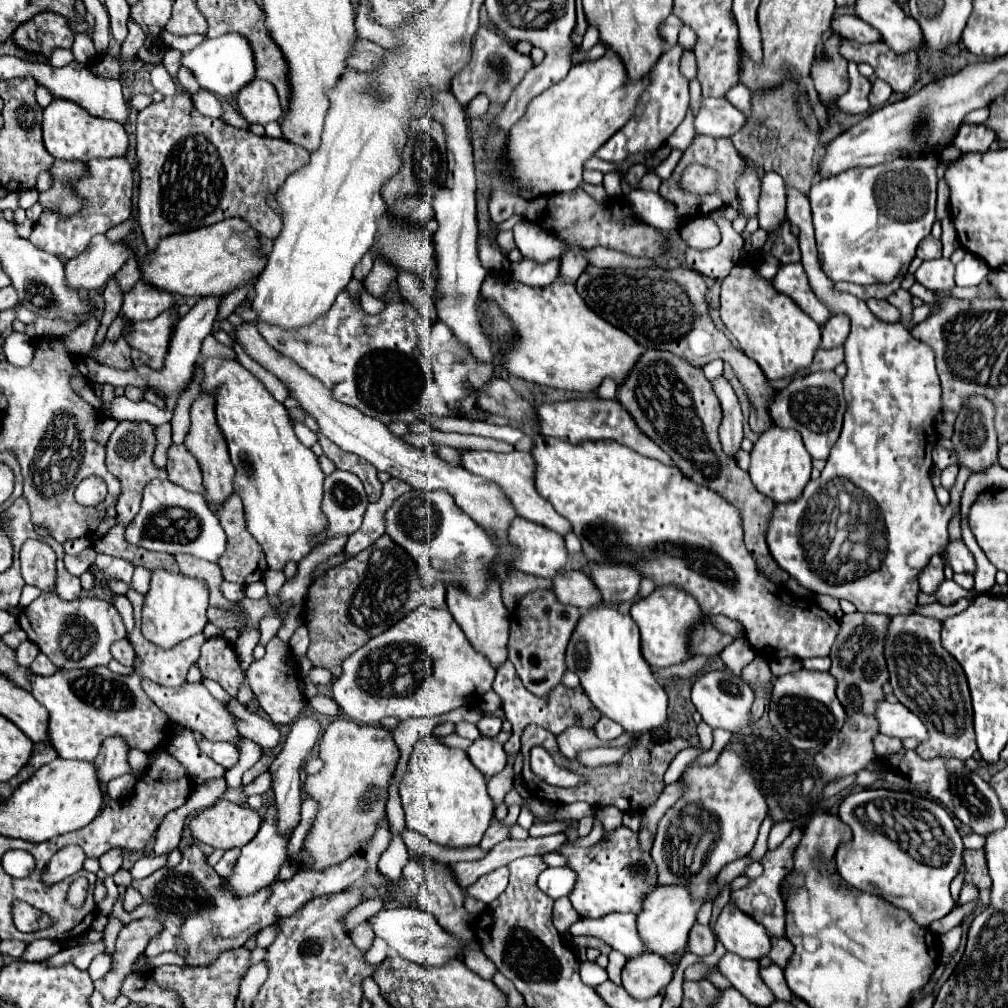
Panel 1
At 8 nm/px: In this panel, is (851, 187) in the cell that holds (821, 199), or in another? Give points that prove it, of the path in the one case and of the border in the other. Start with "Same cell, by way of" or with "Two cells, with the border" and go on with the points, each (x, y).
Same cell, by way of (820, 195)

